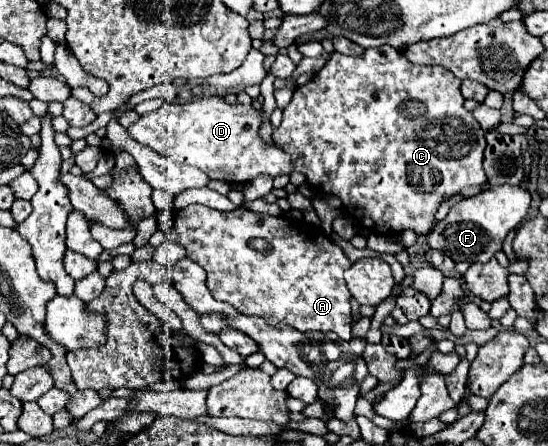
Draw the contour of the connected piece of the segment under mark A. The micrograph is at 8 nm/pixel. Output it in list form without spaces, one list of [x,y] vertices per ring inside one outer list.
[[[190,205],[176,211],[174,227],[168,231],[168,241],[184,245],[188,257],[200,263],[202,269],[208,273],[208,289],[212,291],[212,295],[234,305],[234,309],[240,309],[240,313],[256,315],[268,321],[268,325],[286,323],[294,329],[300,329],[302,333],[334,331],[340,339],[350,341],[350,293],[344,285],[342,275],[352,263],[342,253],[342,249],[330,241],[328,235],[322,233],[320,245],[316,233],[308,233],[306,229],[288,223],[282,217],[254,213],[244,207],[238,207],[234,211],[218,211],[206,205]]]

